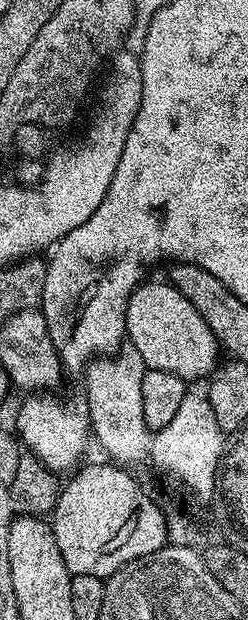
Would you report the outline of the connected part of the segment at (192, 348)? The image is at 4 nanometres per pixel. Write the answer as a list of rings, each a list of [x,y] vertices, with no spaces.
[[[145,282],[136,288],[128,303],[126,335],[131,346],[138,349],[145,368],[150,371],[169,371],[186,381],[211,376],[218,367],[218,344],[204,318],[186,301],[182,292],[171,282]]]

